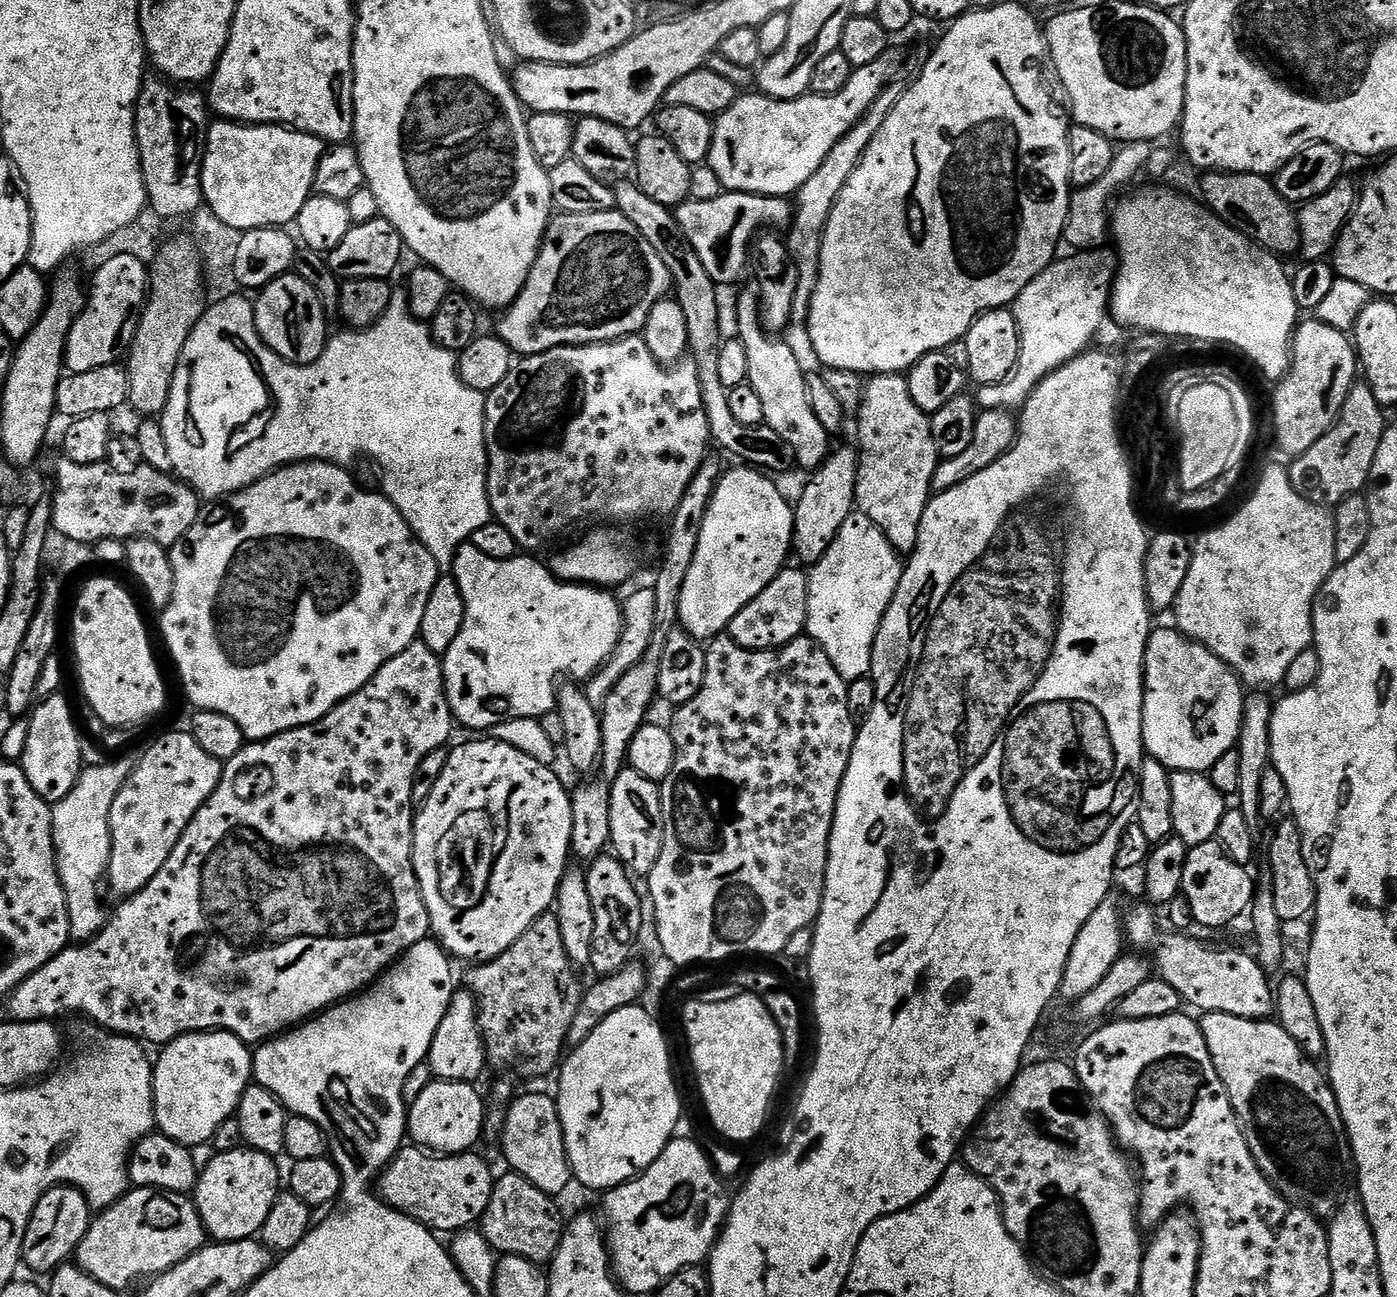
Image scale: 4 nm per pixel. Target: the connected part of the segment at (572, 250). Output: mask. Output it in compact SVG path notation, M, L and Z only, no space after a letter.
M619 210L598 214L565 212L553 215L544 234L544 243L514 303L503 309L498 335L517 357L537 356L546 350L575 344L604 344L624 336L640 334L650 310L665 299L672 288L670 270L658 258L654 246L638 234L638 226Z

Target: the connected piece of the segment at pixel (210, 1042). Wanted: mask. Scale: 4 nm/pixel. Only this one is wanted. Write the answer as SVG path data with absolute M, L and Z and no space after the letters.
M191 1032L163 1045L159 1052L160 1057L155 1057L152 1070L152 1106L156 1114L156 1128L179 1144L207 1145L214 1138L218 1126L235 1117L242 1094L253 1083L253 1053L249 1045L229 1032Z

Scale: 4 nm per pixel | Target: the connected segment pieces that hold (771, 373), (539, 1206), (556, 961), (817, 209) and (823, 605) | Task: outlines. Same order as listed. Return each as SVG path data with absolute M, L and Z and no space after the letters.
M755 283L748 284L736 300L736 328L740 331L740 344L744 347L744 364L748 367L746 383L762 401L764 424L790 442L794 458L802 469L815 470L824 463L830 451L830 434L818 422L814 406L810 406L806 368L800 365L796 352L764 327L760 318L760 290Z
M511 1170L505 1173L501 1180L499 1177L493 1183L490 1206L486 1206L484 1219L479 1221L478 1228L493 1251L500 1256L517 1256L547 1266L552 1263L560 1239L564 1237L565 1217L560 1217L557 1201L538 1190L534 1182Z
M555 915L538 917L530 930L526 930L526 934L522 934L522 938L510 946L510 950L498 954L498 958L469 968L472 969L468 972L466 988L476 999L487 1063L491 1067L493 1064L500 1074L507 1073L504 1072L507 1068L513 1068L520 1076L544 1076L552 1071L555 1073L566 1052L570 1022L574 1022L574 1014L578 1014L578 1006L584 1001L586 991L585 985L580 985L576 977L578 972L566 954L566 946L562 946L562 930L558 930Z
M878 102L874 105L871 112L863 120L859 120L836 143L834 150L830 150L830 154L826 154L822 166L818 166L818 170L814 170L814 174L810 174L808 181L800 187L799 192L795 193L794 211L790 227L786 232L786 243L788 251L792 254L792 259L796 261L796 270L800 274L800 282L803 287L796 294L792 311L793 317L804 318L808 315L808 304L812 300L812 289L816 286L816 274L820 263L820 238L832 213L832 207L836 204L836 195L842 190L842 186L846 186L848 176L854 174L860 157L870 146L874 134L878 134L885 118L885 112L886 108L883 103Z
M858 510L852 511L842 522L834 542L822 554L816 564L811 565L808 572L808 626L807 635L817 640L826 650L830 662L834 662L834 670L842 674L846 681L862 680L871 673L872 651L874 638L880 630L880 623L900 586L900 579L904 573L901 553L888 541L886 534L866 518Z

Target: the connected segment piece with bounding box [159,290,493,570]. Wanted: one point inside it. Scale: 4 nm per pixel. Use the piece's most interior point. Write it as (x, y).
(237, 410)

